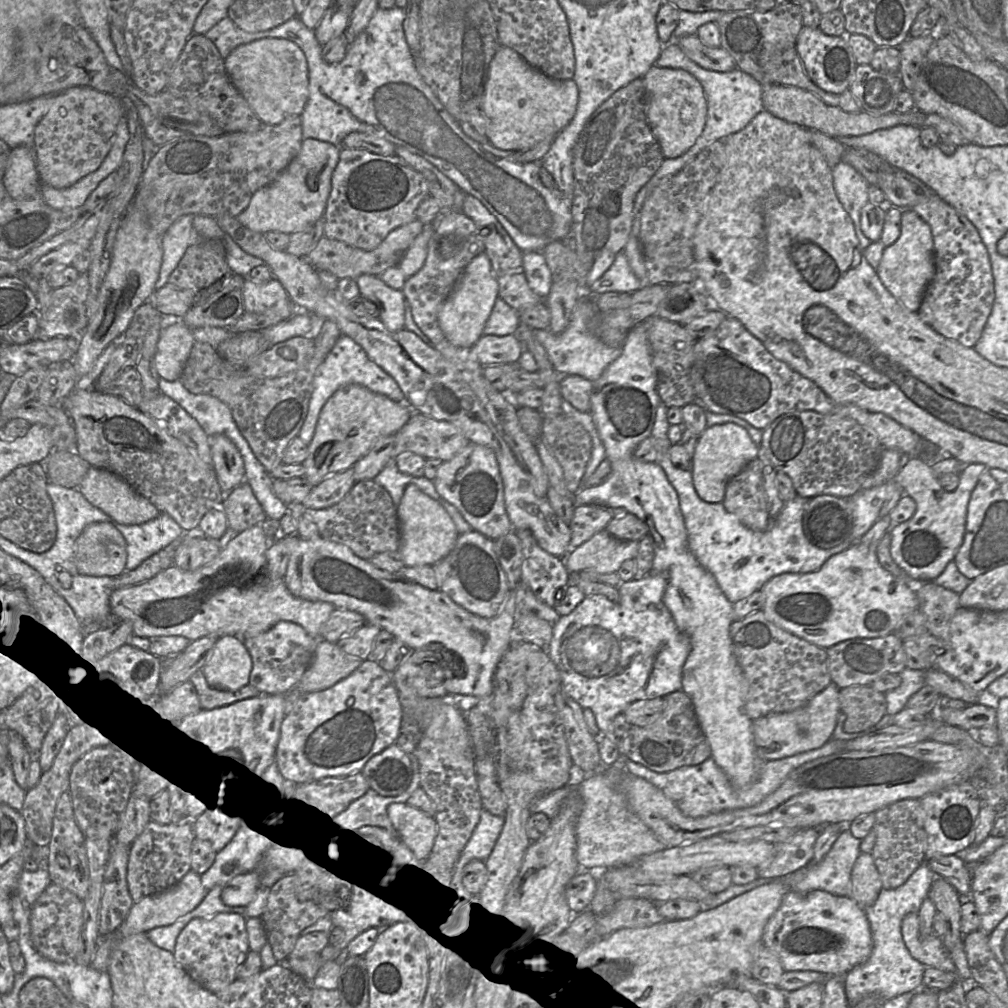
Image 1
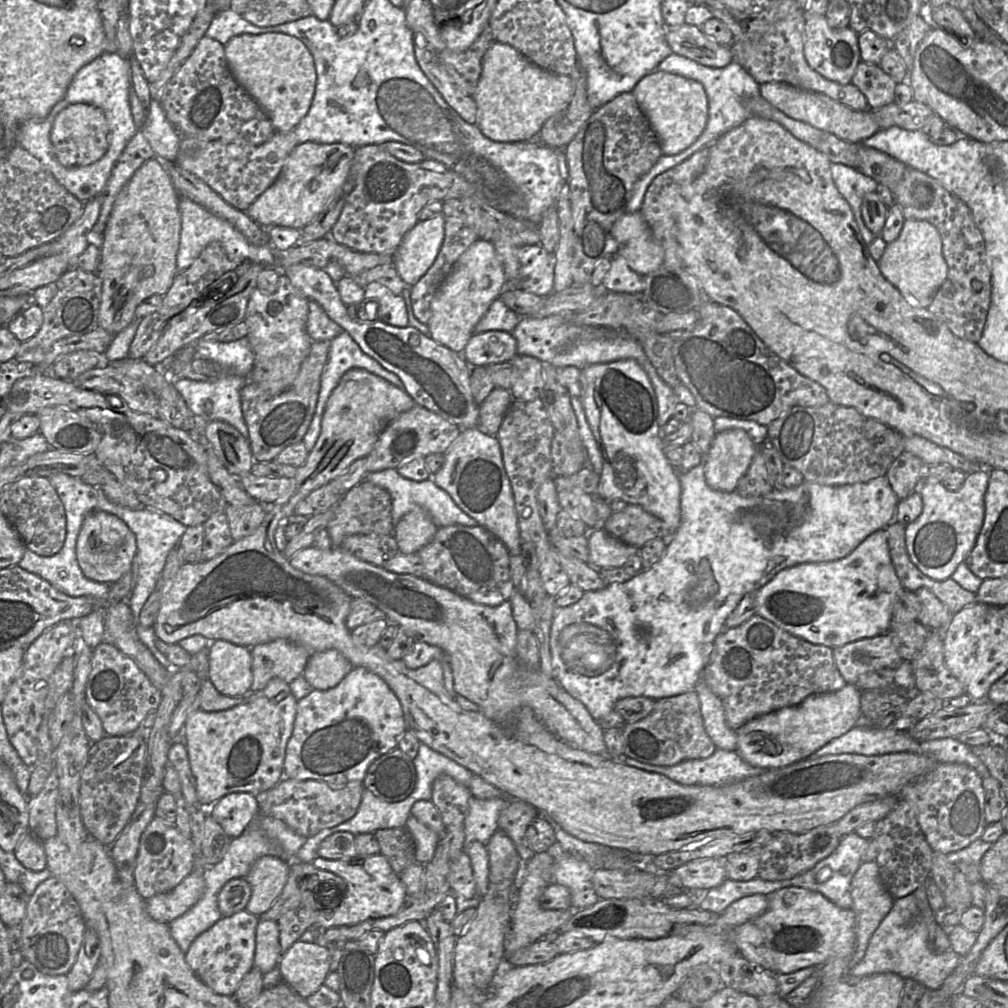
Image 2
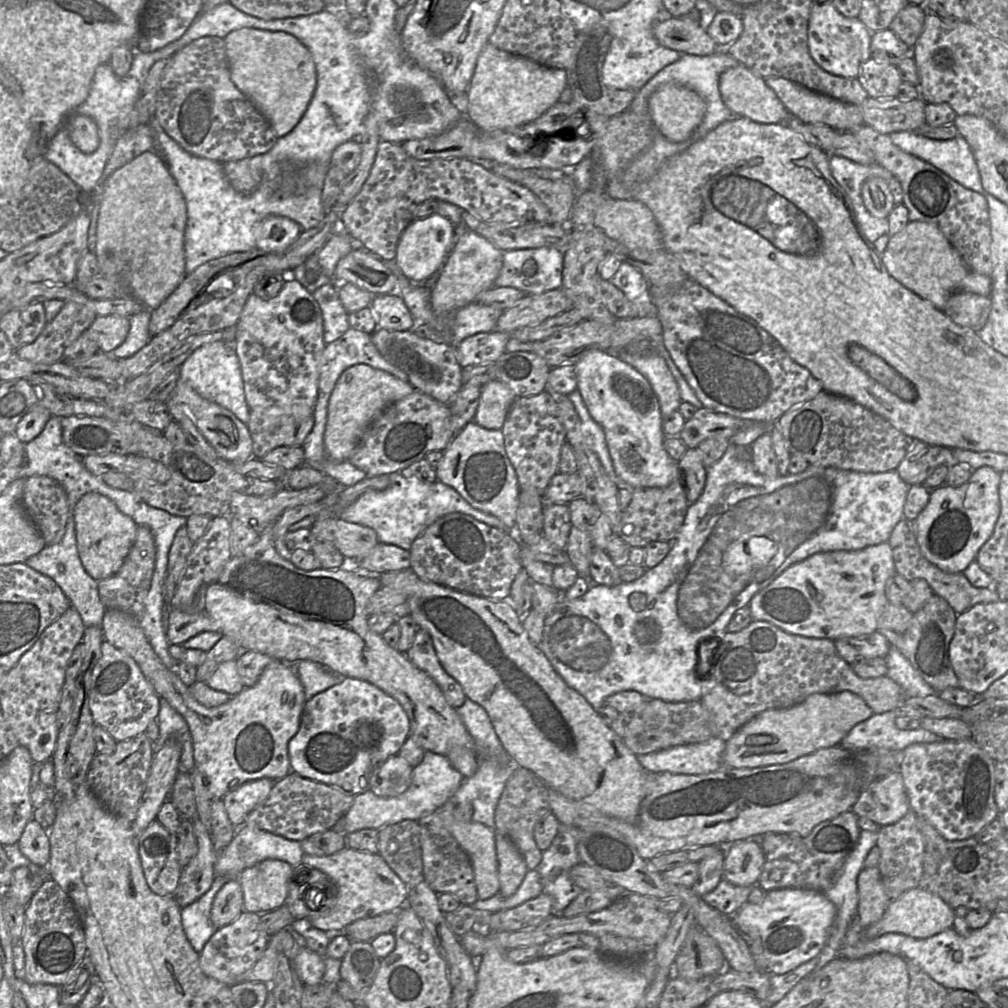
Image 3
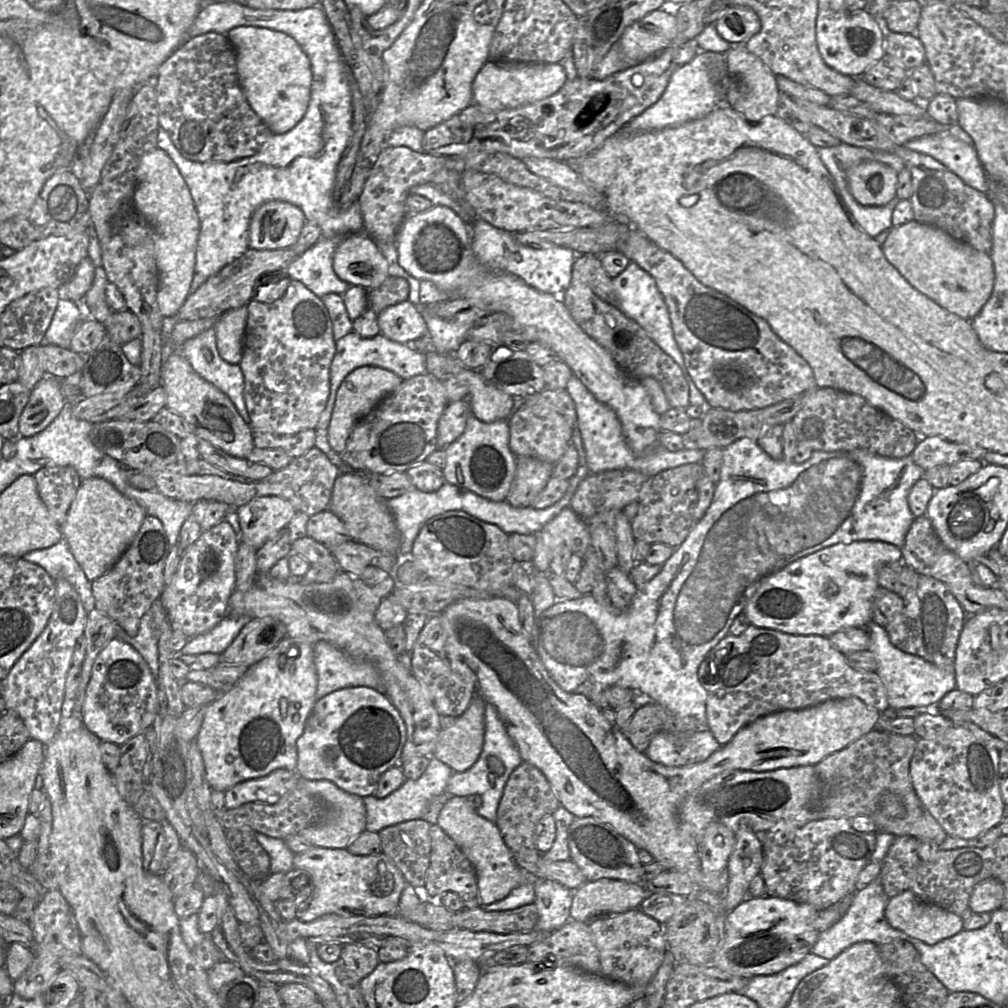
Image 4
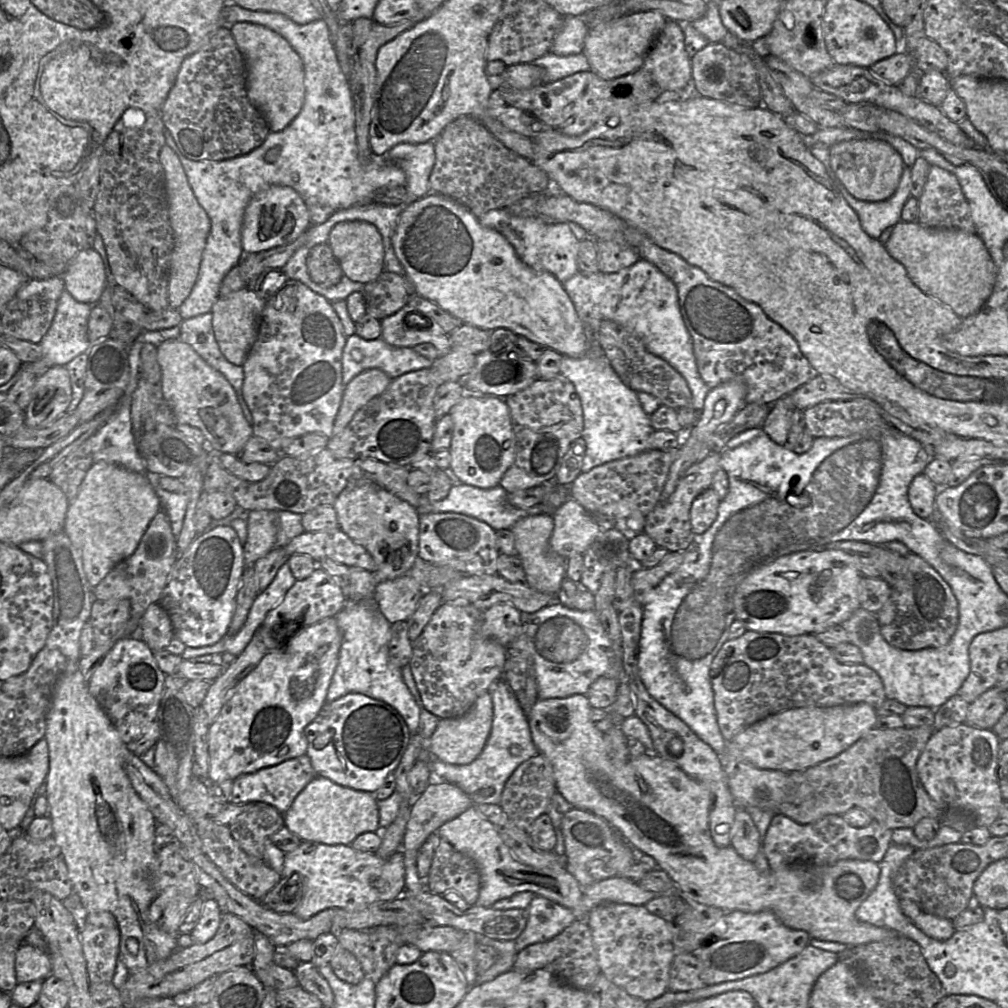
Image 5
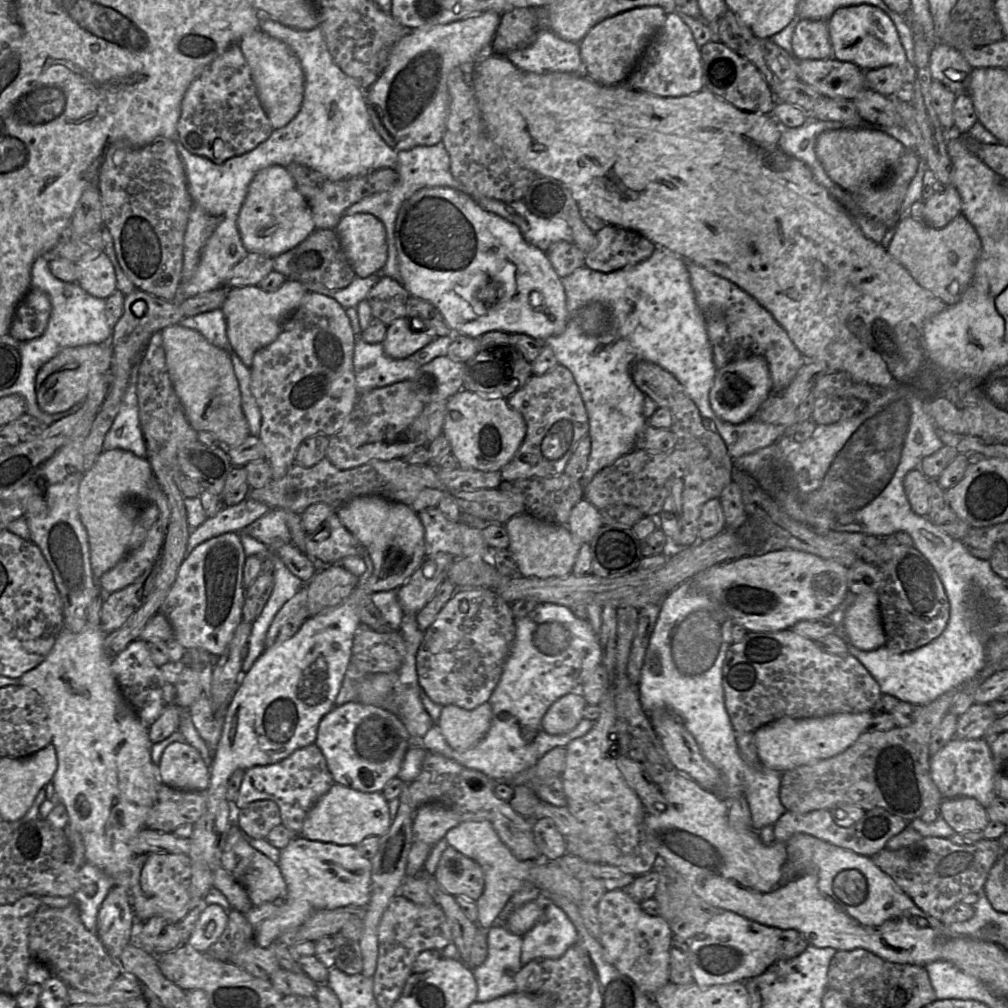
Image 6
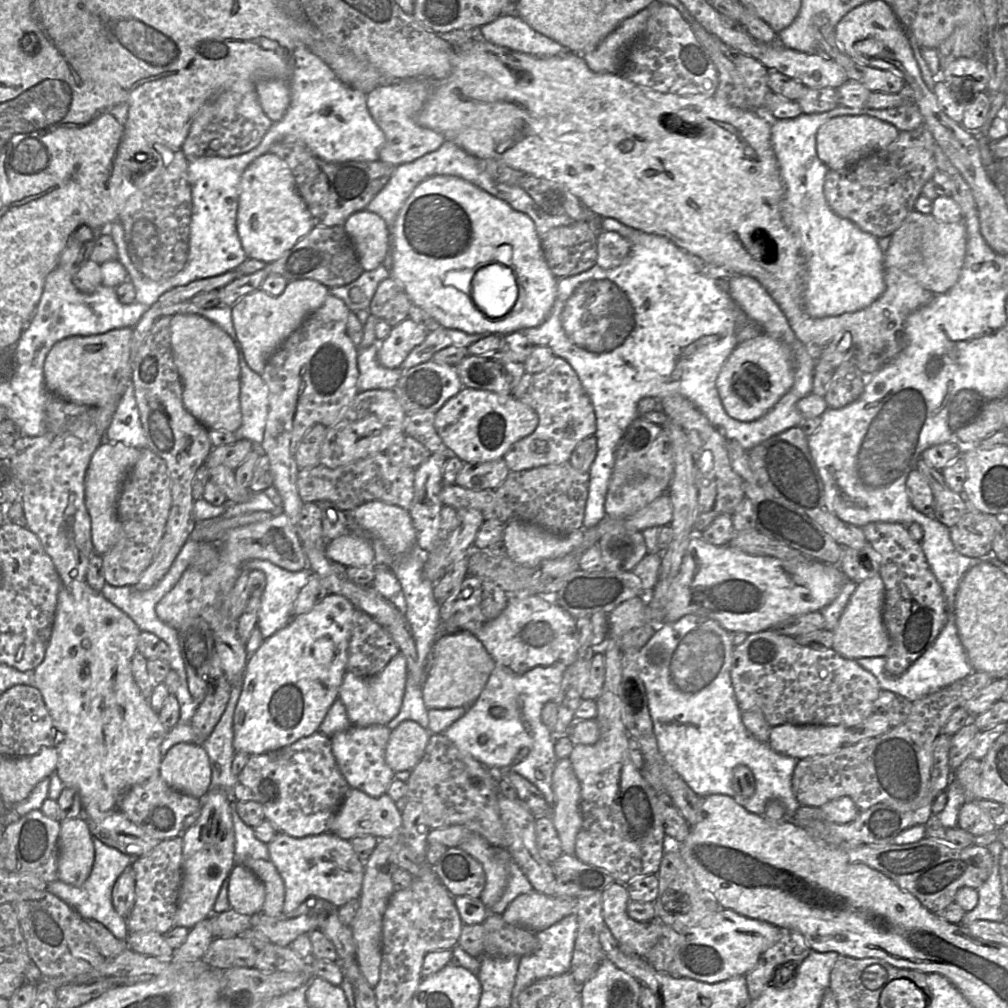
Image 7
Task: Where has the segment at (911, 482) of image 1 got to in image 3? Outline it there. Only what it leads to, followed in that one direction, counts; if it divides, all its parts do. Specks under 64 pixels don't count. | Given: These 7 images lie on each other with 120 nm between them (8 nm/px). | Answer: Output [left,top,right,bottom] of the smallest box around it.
[915,466,1001,573]

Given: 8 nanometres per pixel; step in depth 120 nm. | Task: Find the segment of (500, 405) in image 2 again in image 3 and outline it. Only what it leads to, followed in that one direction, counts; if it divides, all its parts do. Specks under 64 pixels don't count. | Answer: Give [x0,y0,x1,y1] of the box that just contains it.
[473,380,516,429]

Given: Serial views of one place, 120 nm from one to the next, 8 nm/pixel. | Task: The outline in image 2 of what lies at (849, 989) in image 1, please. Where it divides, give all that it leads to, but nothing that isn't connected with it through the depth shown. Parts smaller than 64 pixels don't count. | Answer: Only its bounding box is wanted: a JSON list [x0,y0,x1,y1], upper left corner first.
[850,883,962,989]

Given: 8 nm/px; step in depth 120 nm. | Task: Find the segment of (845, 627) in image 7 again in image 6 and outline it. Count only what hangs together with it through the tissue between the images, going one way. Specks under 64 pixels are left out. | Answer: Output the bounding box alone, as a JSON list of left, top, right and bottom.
[844,591,886,651]

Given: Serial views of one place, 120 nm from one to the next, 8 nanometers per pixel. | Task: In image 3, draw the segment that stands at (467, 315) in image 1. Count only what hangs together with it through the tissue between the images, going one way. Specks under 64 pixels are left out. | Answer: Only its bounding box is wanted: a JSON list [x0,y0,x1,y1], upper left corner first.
[430,230,502,319]

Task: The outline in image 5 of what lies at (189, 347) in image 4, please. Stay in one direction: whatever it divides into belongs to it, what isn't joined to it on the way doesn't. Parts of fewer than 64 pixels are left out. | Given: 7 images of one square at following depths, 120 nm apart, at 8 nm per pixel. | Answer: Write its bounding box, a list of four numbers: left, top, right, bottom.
[179,312,253,427]

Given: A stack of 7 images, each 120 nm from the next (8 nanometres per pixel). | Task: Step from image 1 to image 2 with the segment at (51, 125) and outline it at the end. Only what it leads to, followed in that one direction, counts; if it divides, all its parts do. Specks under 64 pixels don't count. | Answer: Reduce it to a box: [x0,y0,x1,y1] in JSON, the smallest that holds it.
[50,103,109,167]

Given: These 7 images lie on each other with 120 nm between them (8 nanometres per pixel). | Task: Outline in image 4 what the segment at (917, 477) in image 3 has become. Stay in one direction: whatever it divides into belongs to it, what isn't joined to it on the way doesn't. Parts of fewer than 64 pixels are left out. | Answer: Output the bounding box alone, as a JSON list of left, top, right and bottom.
[911,436,987,471]

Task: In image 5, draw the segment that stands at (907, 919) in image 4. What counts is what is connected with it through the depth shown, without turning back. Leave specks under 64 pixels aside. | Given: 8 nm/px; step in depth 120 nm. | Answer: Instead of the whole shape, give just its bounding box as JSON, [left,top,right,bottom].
[899,899,956,941]

